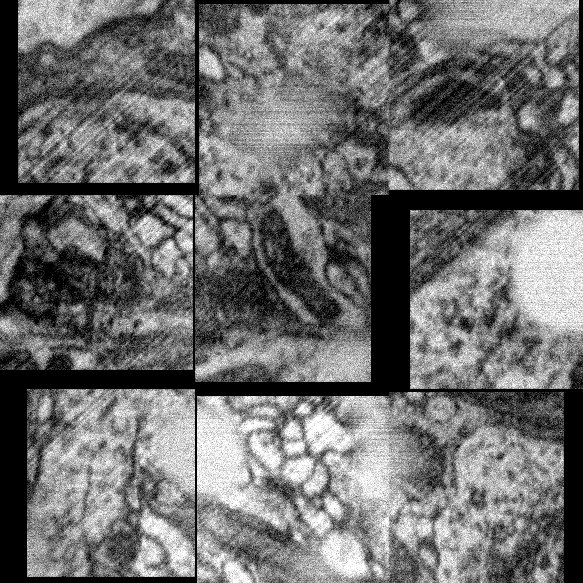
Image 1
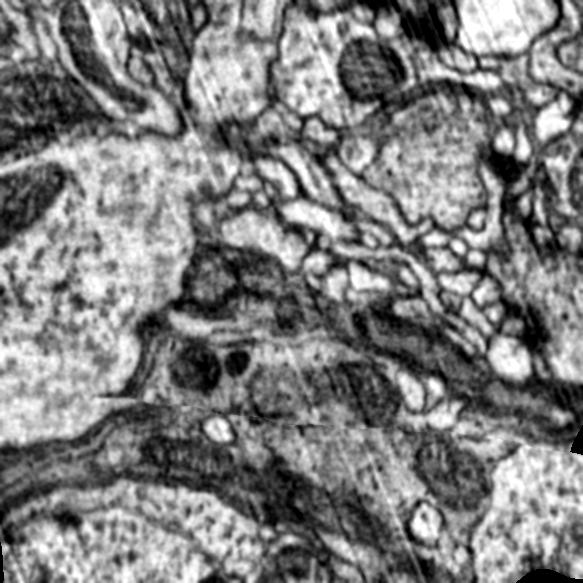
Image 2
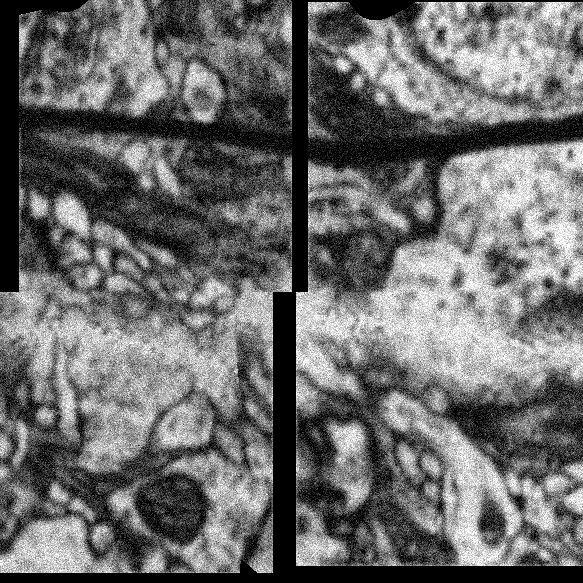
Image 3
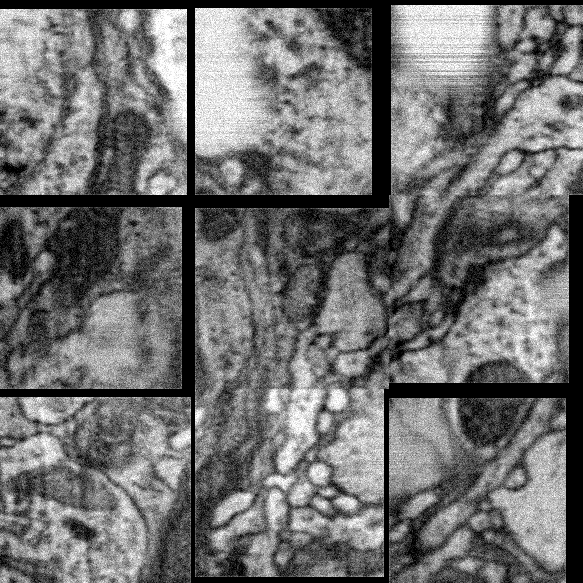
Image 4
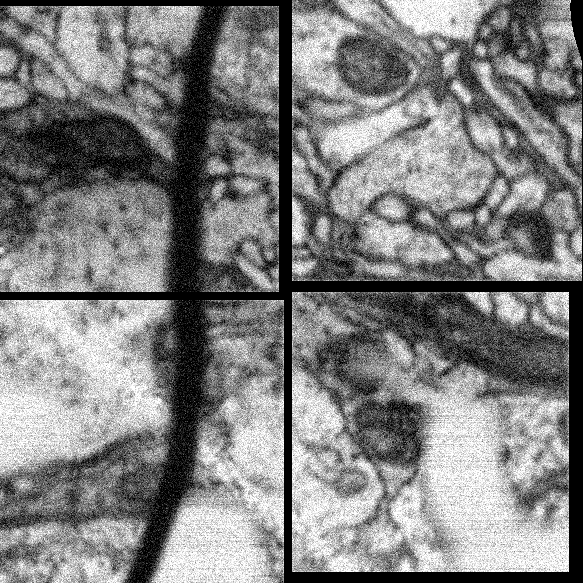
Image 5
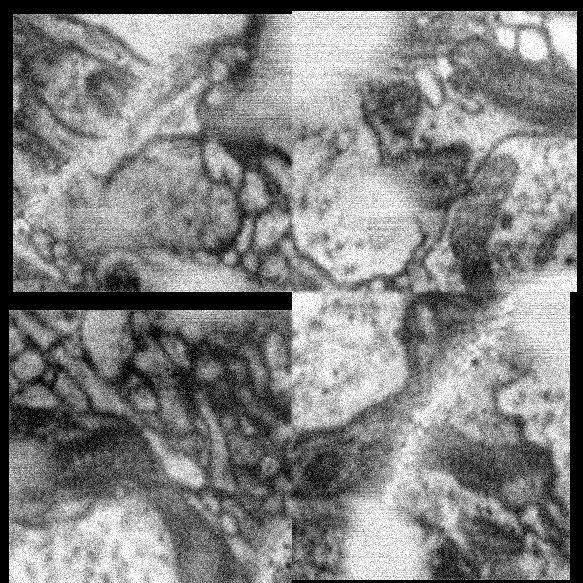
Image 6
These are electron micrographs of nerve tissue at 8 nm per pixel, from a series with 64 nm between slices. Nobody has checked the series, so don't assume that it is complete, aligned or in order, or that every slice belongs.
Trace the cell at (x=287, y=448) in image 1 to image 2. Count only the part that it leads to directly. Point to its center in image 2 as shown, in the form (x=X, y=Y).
(x=475, y=259)

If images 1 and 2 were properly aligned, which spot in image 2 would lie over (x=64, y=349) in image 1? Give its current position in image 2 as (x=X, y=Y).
(x=244, y=344)

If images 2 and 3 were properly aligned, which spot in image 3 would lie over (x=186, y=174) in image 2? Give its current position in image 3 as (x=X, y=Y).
(x=387, y=349)

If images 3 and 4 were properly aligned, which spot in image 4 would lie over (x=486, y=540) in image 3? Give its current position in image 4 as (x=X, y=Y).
(x=582, y=109)

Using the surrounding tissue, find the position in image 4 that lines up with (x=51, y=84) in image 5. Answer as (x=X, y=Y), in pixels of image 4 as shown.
(x=517, y=75)

